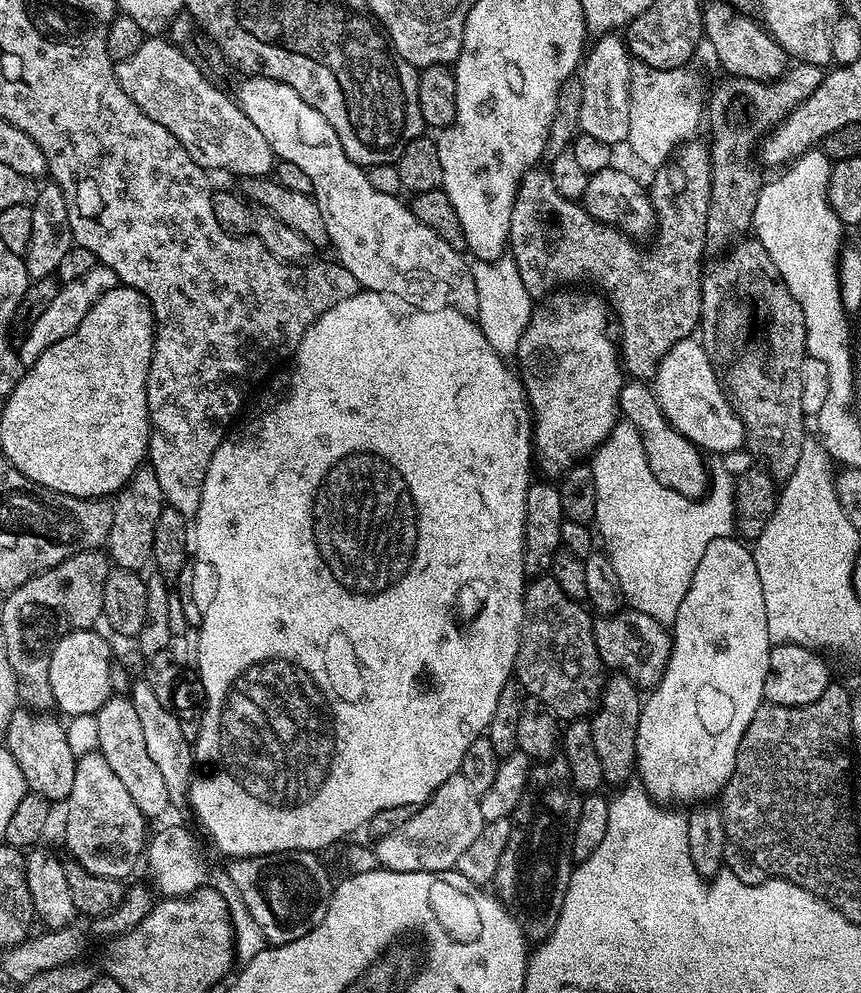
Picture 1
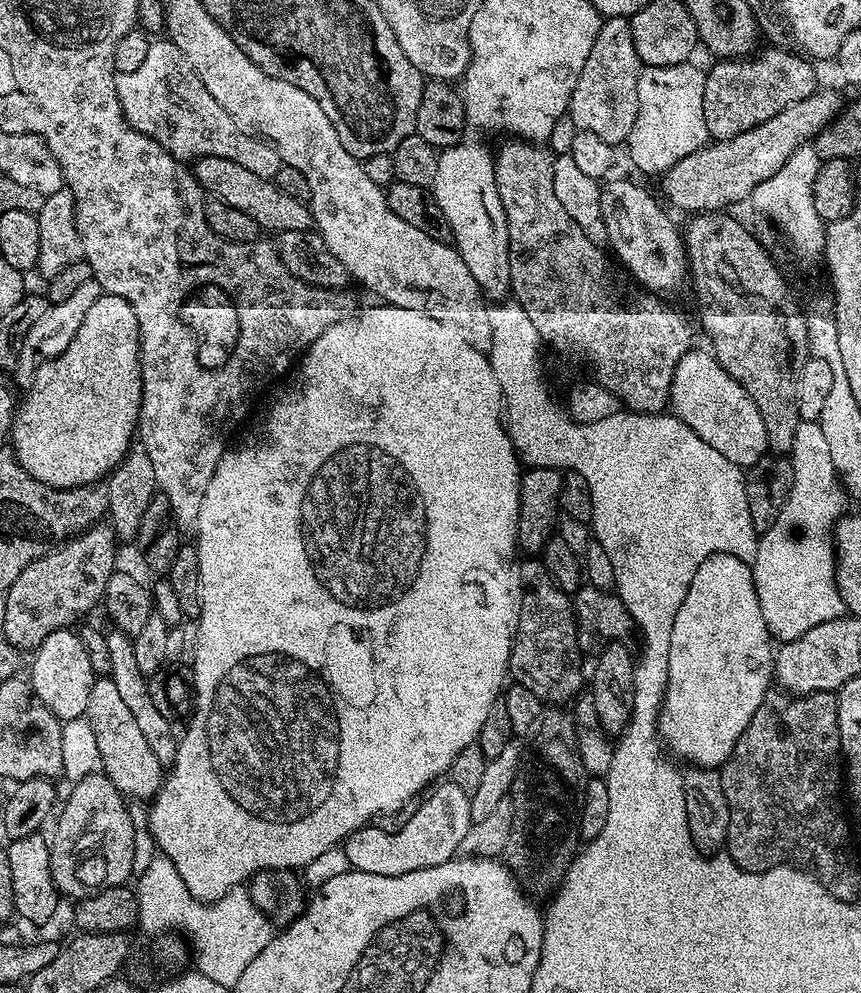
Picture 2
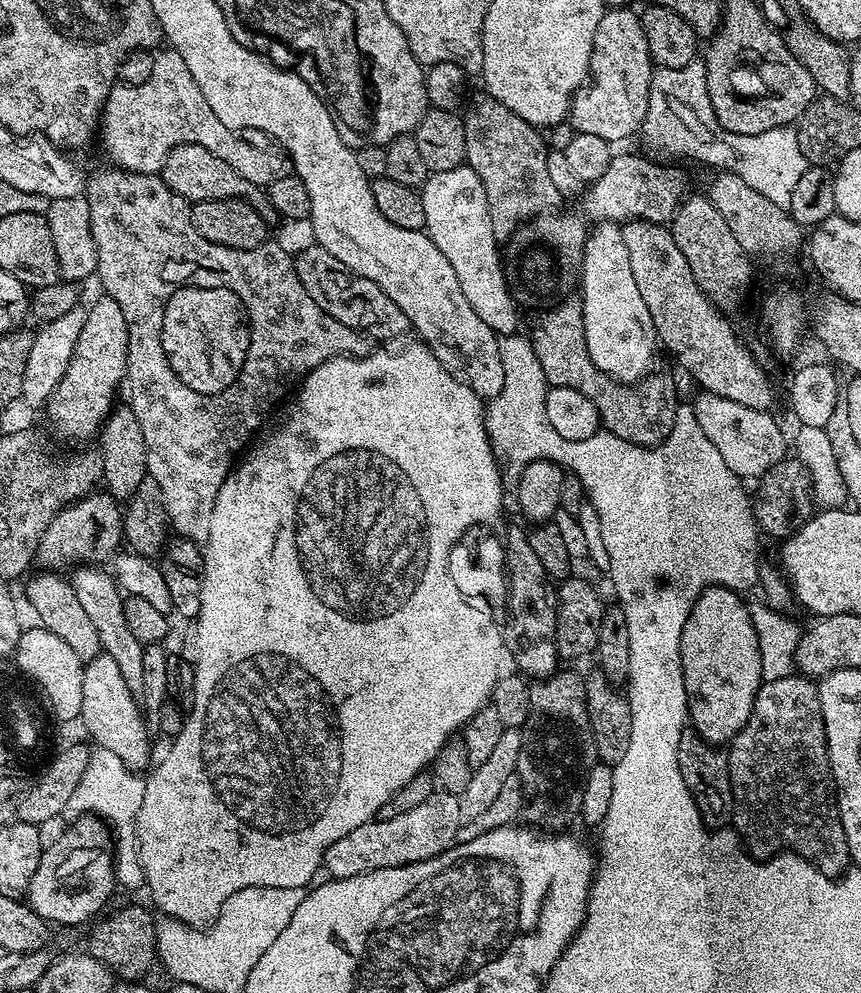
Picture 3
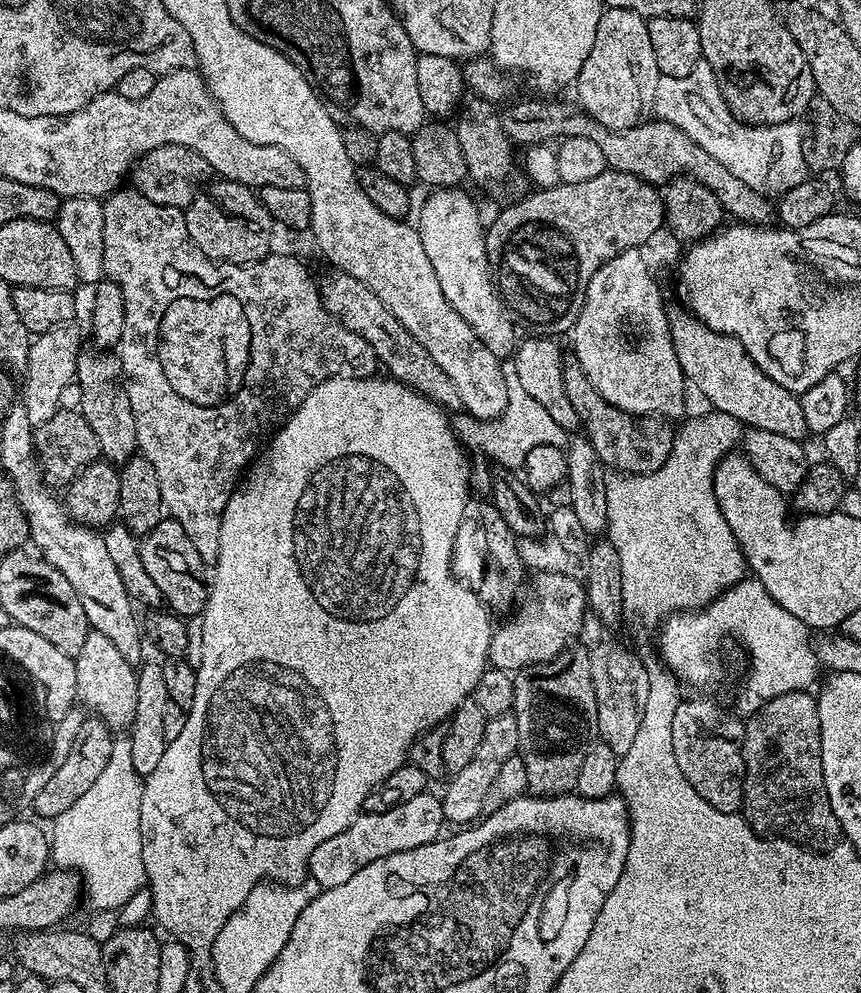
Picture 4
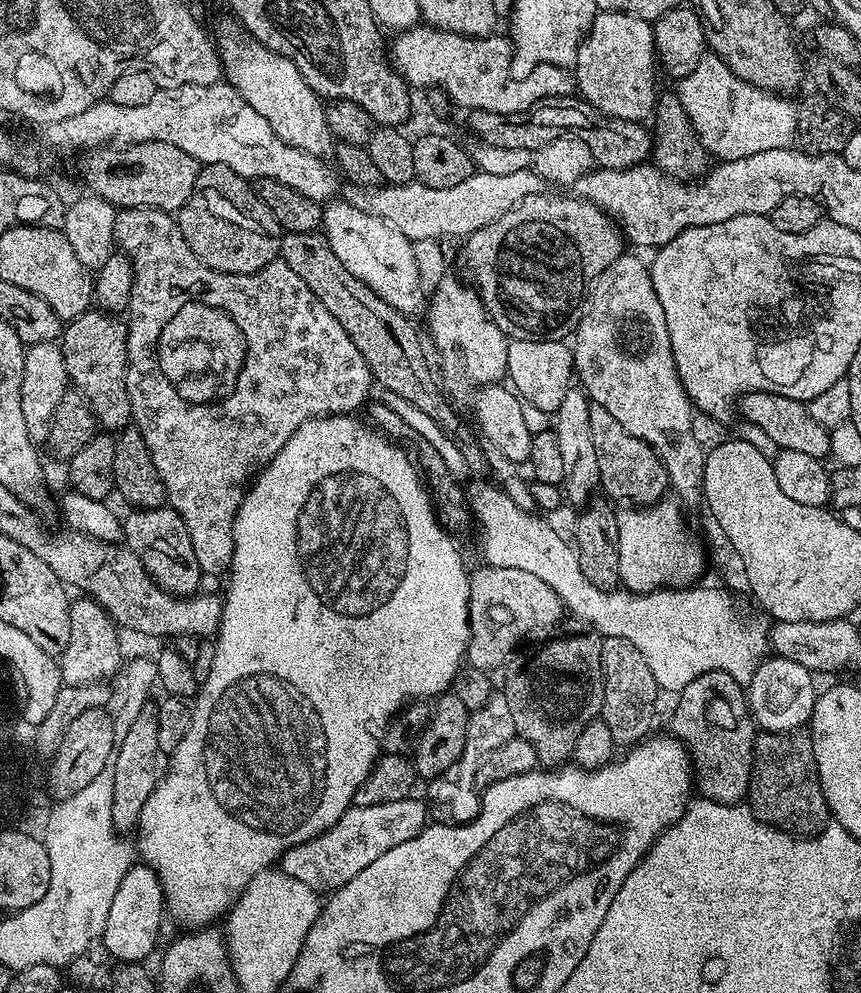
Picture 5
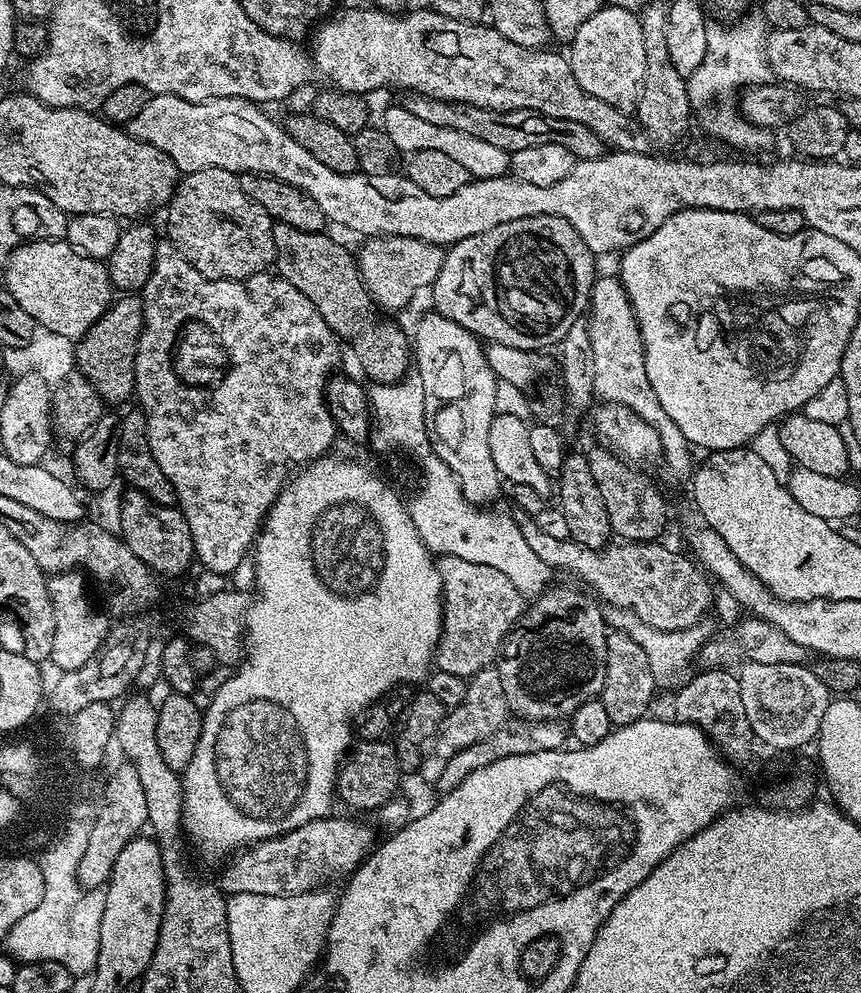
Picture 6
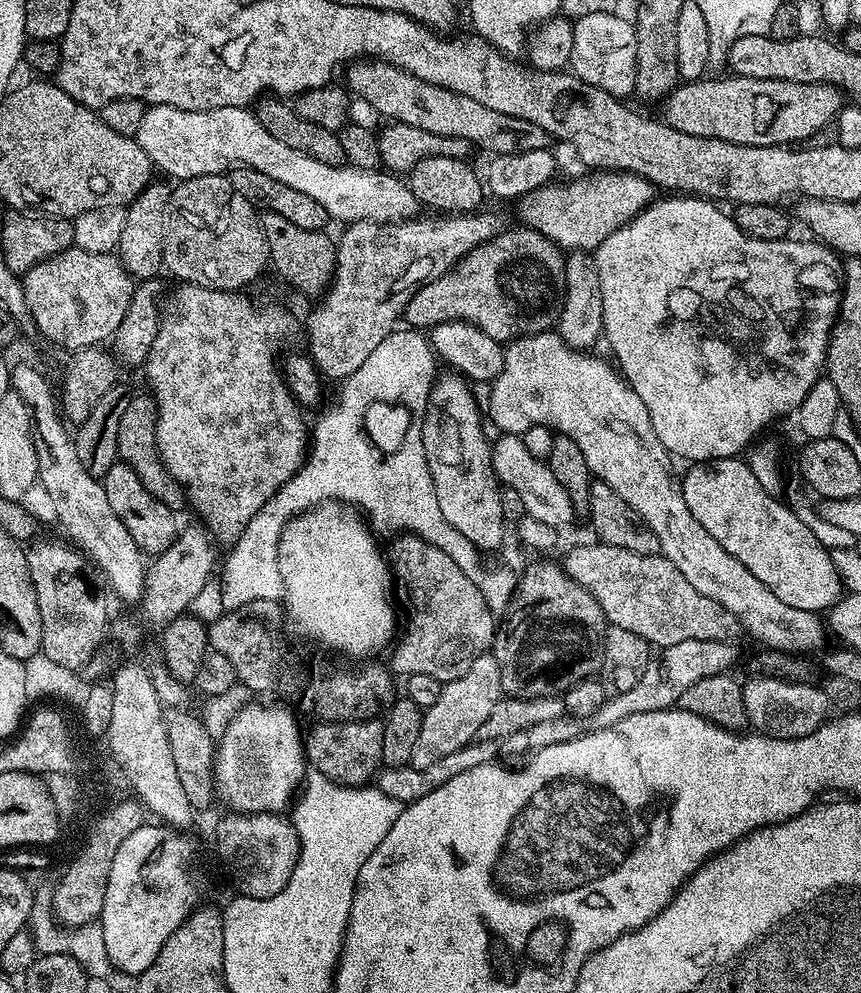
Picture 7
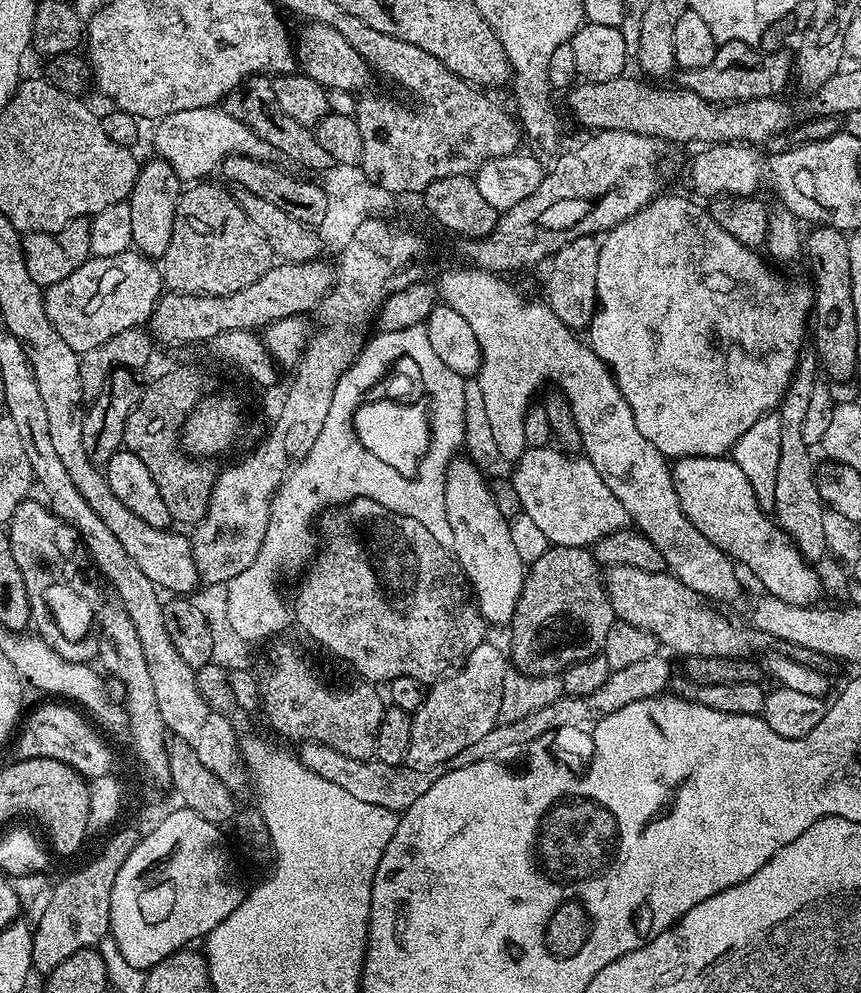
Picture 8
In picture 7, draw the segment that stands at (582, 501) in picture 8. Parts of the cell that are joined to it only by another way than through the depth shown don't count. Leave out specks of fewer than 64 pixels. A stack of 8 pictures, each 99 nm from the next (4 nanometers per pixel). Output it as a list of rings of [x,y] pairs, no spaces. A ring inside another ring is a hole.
[[[504,434],[499,438],[500,441],[492,444],[492,465],[497,480],[501,484],[510,486],[510,490],[516,491],[521,496],[527,515],[538,518],[538,522],[546,522],[546,526],[564,530],[572,520],[574,505],[566,490],[558,482],[558,478],[554,478],[545,461],[534,458],[534,454],[526,450],[523,439],[519,435]]]

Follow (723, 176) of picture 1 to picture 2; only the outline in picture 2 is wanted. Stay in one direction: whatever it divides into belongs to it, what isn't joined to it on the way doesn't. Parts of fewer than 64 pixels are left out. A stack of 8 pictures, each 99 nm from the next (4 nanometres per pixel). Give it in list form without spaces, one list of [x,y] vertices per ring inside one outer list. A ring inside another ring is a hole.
[[[768,46],[747,58],[733,58],[731,60],[717,59],[712,69],[707,69],[702,90],[702,114],[706,118],[709,137],[731,138],[742,134],[746,130],[754,130],[754,126],[762,126],[774,114],[786,110],[788,104],[802,102],[802,98],[810,98],[810,94],[818,91],[816,72],[813,61],[797,54],[795,51],[783,52],[780,46]]]

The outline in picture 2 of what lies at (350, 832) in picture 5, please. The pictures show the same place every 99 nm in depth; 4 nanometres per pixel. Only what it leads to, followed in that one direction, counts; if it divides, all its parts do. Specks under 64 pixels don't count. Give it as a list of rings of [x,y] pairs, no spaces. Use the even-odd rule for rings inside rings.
[[[451,782],[437,783],[408,812],[408,821],[396,832],[387,832],[379,826],[365,826],[351,832],[342,844],[344,856],[355,871],[383,876],[401,876],[430,866],[442,866],[442,862],[453,859],[459,853],[462,838],[466,838],[466,830],[470,830],[474,823],[471,805],[472,797],[462,790],[462,786]]]

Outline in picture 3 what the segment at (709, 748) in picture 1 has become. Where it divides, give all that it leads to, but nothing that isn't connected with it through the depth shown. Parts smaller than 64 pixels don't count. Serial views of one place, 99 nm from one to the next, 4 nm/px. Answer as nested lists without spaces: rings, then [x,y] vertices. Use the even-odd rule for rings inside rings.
[[[713,586],[706,589],[692,607],[690,618],[682,630],[682,674],[688,691],[688,715],[691,727],[707,744],[727,745],[746,726],[754,698],[764,680],[758,634],[751,622],[749,605],[743,604],[741,593]]]

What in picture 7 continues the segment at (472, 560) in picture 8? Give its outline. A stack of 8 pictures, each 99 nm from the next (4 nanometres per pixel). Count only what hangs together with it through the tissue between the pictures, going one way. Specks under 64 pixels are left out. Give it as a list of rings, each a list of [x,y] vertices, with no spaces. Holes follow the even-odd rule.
[[[460,374],[437,375],[418,436],[424,439],[424,456],[432,475],[434,493],[450,526],[468,538],[481,553],[492,552],[504,540],[506,521],[500,501],[500,481],[492,465],[492,444],[480,425],[482,408],[472,397],[469,381]]]

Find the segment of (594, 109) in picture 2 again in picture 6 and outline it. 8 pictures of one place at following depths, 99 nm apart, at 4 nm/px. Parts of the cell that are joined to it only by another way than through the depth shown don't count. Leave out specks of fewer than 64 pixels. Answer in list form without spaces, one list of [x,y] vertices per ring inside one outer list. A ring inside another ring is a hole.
[[[601,6],[597,12],[590,14],[590,18],[586,18],[586,22],[582,22],[582,26],[578,26],[570,47],[572,52],[567,53],[567,58],[574,70],[574,78],[578,78],[578,86],[582,86],[586,94],[594,94],[594,98],[602,98],[602,102],[610,102],[610,106],[631,113],[642,94],[642,78],[646,78],[646,49],[642,42],[639,15],[625,8]]]

